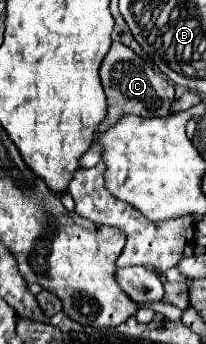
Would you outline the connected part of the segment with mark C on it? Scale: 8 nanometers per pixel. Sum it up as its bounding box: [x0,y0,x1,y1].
[97,41,175,131]

